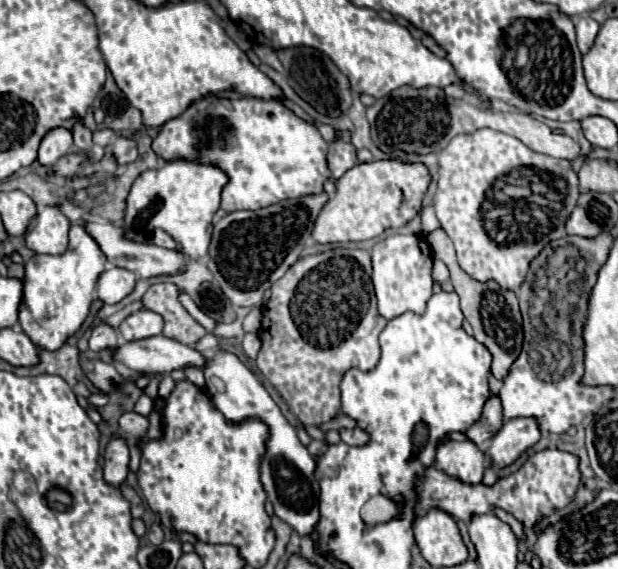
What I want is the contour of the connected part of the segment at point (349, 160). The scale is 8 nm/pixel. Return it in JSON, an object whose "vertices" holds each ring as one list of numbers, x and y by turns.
{"vertices":[[336,137,328,147,328,167,330,167,332,177,340,179,356,163,358,163,356,147,352,143,346,143,340,137]]}

